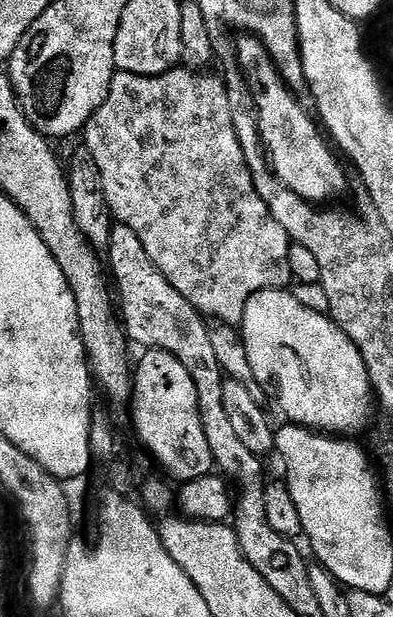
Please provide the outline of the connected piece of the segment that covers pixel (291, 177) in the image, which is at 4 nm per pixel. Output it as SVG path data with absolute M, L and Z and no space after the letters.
M249 35L239 38L236 60L246 79L254 112L258 115L258 130L269 168L277 177L278 183L288 187L288 191L292 191L300 199L311 203L337 202L334 200L346 189L346 173L338 163L339 156L316 124L315 118L311 114L310 118L301 103L294 98L297 97L295 90L280 75L264 43Z

